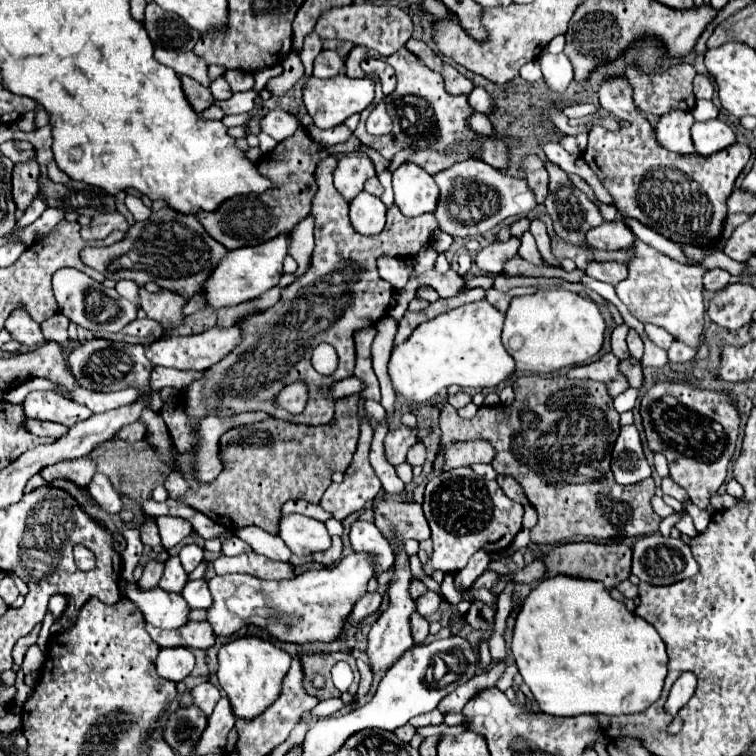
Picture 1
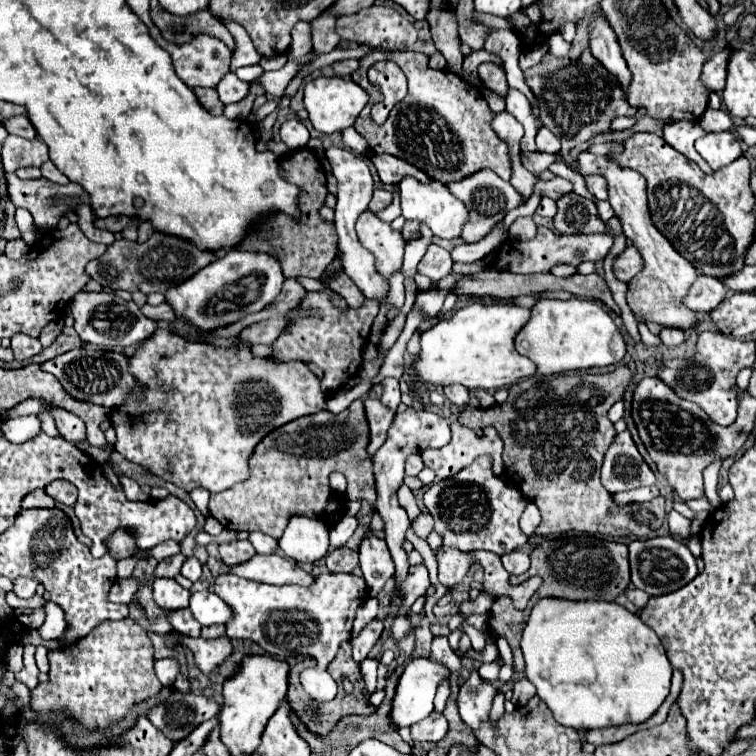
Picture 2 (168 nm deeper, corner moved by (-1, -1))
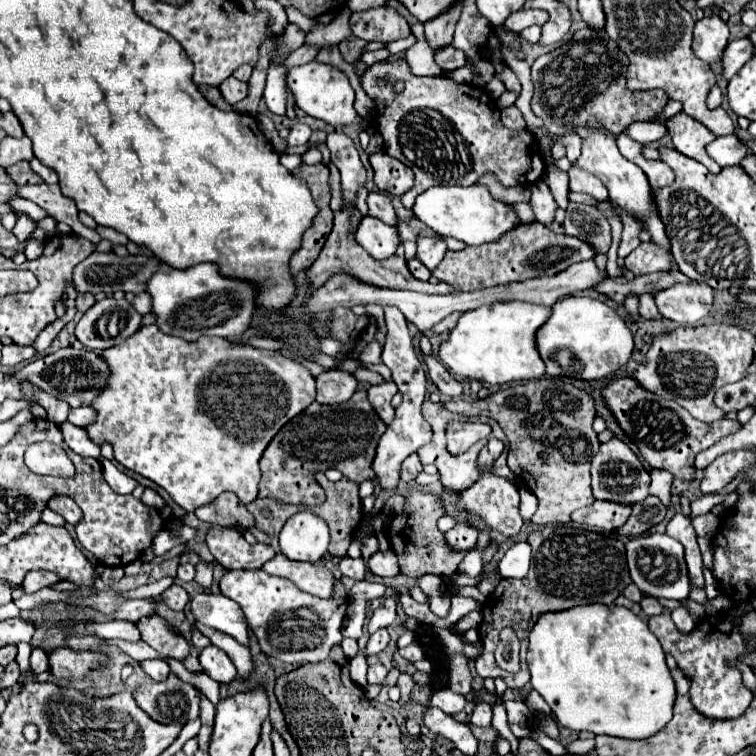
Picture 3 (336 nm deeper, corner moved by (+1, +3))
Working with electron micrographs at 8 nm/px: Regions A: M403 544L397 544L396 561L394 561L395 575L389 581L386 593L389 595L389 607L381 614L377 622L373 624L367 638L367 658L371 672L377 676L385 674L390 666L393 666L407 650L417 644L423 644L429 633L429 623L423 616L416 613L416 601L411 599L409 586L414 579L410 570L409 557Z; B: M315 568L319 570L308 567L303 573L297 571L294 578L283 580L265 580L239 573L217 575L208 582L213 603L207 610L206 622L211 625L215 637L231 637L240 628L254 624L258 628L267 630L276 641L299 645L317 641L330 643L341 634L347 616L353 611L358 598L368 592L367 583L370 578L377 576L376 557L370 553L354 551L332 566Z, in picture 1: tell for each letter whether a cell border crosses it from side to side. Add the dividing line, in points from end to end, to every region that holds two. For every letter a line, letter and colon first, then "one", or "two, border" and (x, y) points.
A: two, border (415, 613), (409, 617), (410, 634), (414, 641)
B: one

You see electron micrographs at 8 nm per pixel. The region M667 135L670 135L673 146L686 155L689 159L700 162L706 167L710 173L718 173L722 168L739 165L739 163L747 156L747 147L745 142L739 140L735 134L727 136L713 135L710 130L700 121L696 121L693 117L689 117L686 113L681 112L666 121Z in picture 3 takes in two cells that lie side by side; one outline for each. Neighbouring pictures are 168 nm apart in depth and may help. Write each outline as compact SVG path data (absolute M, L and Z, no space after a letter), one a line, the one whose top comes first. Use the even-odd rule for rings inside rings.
M681 112L666 121L666 129L673 146L682 155L700 162L710 173L715 174L722 170L723 167L713 161L705 151L705 146L716 139L717 135L713 135L700 121Z
M735 134L717 136L716 139L708 142L705 151L713 161L723 168L739 165L742 159L747 156L745 142L739 140Z

